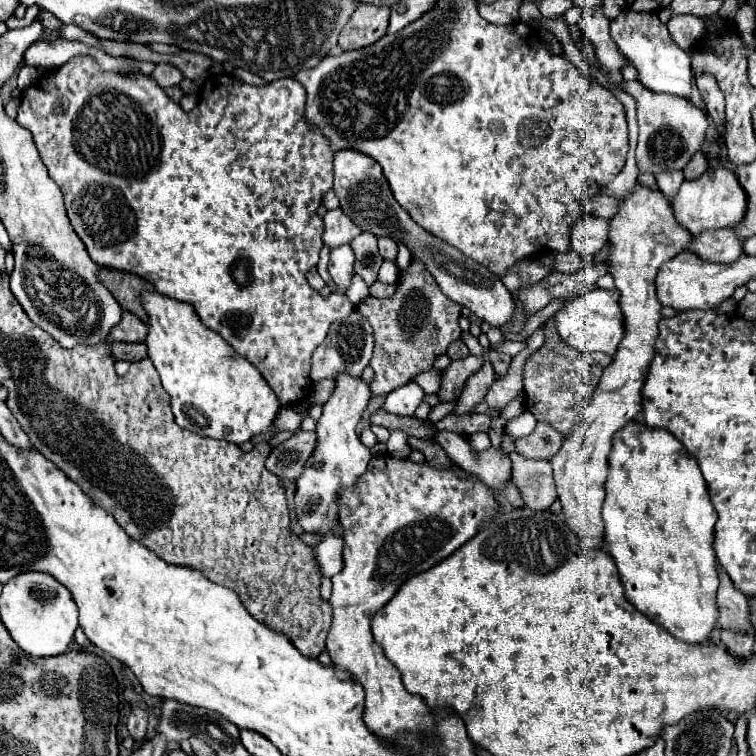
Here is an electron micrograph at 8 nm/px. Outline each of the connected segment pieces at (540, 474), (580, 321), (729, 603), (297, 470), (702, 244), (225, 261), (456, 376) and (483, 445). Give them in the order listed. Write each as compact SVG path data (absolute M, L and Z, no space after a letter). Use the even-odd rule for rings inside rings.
M507 433L503 435L501 447L509 453L509 457L513 461L513 481L519 487L521 495L525 495L525 505L535 511L549 509L549 505L557 499L551 463L523 459L521 455L517 455L515 440Z
M597 287L593 289L593 293L583 293L579 297L573 297L549 321L555 325L557 335L561 337L563 343L585 353L601 351L607 355L615 355L619 341L623 339L623 315L619 309L617 289L607 291L607 289Z
M719 569L719 589L717 589L717 609L719 625L725 629L751 629L749 621L749 603L747 597L729 581L725 569Z
M299 429L289 441L283 441L281 445L271 449L265 467L281 479L297 479L297 475L301 475L307 457L313 453L315 437L317 437L315 433L307 433ZM309 445L311 445L311 453L309 453Z
M730 228L703 231L695 237L689 251L697 253L705 261L730 264L745 255L745 239Z
M73 57L69 63L61 65L57 71L45 73L39 77L35 85L25 89L23 101L17 113L17 123L31 131L35 145L39 149L41 161L45 163L49 177L59 185L67 215L75 233L85 243L91 259L103 267L121 269L137 273L153 283L153 287L167 297L189 303L195 307L197 315L205 325L215 329L239 355L251 361L273 393L277 395L281 407L295 405L311 389L311 355L325 341L327 329L333 321L345 319L355 305L347 295L331 293L329 297L321 297L315 289L311 289L307 281L307 271L315 267L323 241L323 219L317 215L317 207L321 205L323 195L333 187L333 155L335 151L325 141L325 135L315 125L309 125L305 119L305 89L295 79L271 81L265 87L253 87L231 75L213 75L203 89L201 101L193 111L183 111L175 101L171 101L165 91L153 81L153 77L141 75L135 79L127 79L113 71L101 71L99 65L91 57Z
M469 355L467 359L461 359L461 361L453 361L445 371L443 371L443 377L441 377L441 389L437 391L437 397L441 403L453 403L461 389L463 389L463 383L469 375L473 375L477 369L483 367L483 357L477 357L477 355Z
M473 433L473 435L467 437L467 441L469 441L471 449L477 451L477 453L481 453L481 451L485 451L485 449L491 447L491 441L489 441L487 433Z

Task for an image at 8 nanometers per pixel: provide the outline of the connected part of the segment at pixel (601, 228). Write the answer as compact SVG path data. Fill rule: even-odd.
M589 217L577 221L577 225L571 229L571 247L575 253L583 255L587 261L593 261L595 253L607 243L609 239L609 219L601 217Z

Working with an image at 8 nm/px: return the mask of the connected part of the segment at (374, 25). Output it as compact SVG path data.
M359 3L353 17L349 17L339 35L339 47L343 51L355 51L373 45L387 33L387 25L389 7Z

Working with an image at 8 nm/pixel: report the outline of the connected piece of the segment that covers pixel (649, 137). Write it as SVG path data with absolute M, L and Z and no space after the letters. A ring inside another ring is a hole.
M625 81L623 89L637 99L637 121L639 121L639 143L635 149L637 169L653 175L665 171L683 171L691 157L707 143L709 117L705 111L695 107L689 99L675 97L669 93L655 93L645 89L639 81Z

